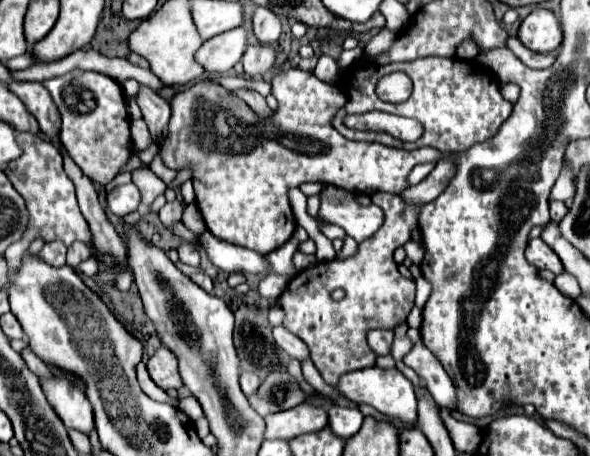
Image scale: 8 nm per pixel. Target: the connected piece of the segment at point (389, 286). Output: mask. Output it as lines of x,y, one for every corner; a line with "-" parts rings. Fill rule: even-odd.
375,192
373,204
385,212
385,222
377,234
359,244
359,250
350,258
335,258
327,264
319,262
317,266
303,270
295,276
295,282
289,282
281,296
281,308
285,310
283,326
309,346
315,368
331,386
337,384
341,374
375,364
377,356
365,338
367,330
393,330
403,324
415,300
415,284
399,274
393,252
411,240
419,210
411,210
401,196
387,192
-
335,288
345,290
345,298
339,302
331,298

